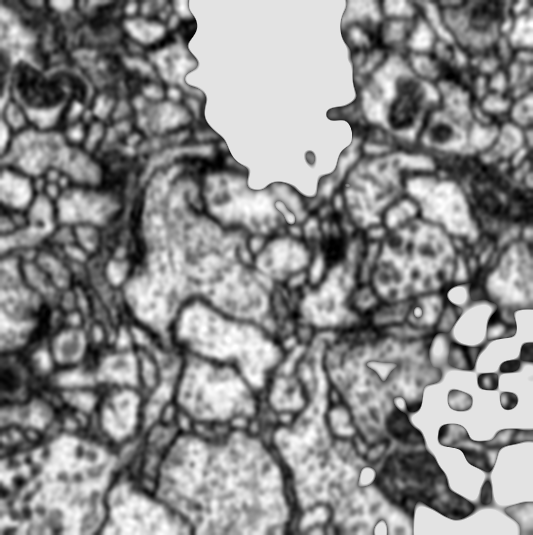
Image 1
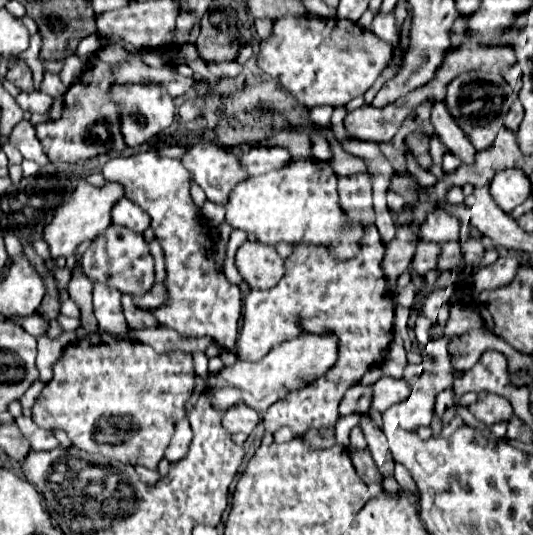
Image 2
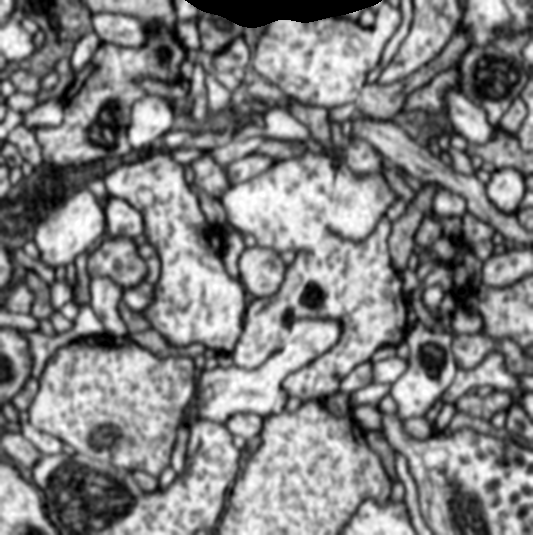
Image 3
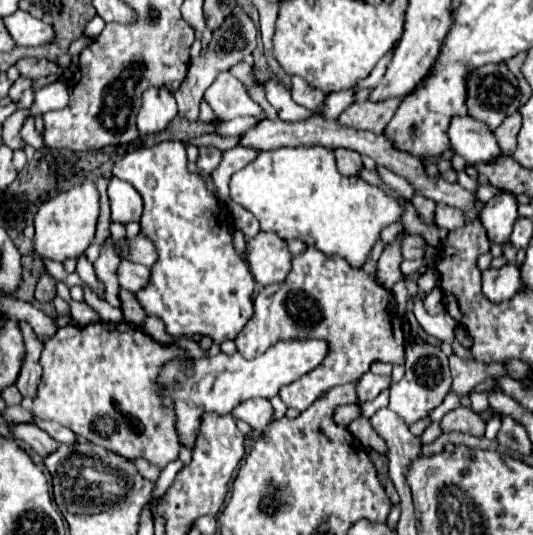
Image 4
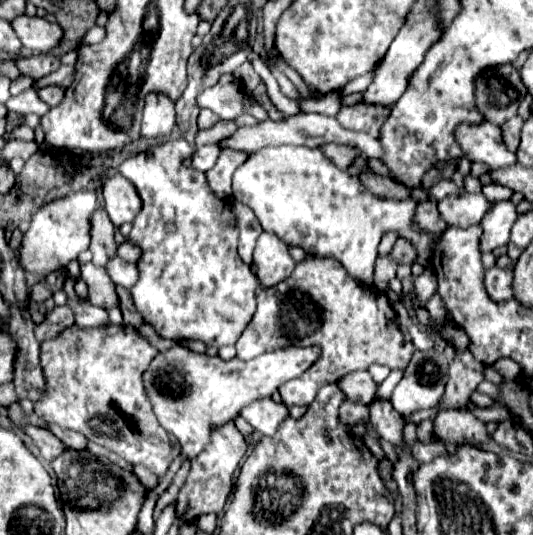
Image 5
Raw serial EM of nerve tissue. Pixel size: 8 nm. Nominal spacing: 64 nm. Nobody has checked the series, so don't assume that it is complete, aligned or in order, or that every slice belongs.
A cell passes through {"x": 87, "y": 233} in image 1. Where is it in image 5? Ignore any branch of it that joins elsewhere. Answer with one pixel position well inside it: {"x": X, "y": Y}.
{"x": 403, "y": 253}

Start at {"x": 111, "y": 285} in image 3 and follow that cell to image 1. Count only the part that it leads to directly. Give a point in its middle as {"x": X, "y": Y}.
{"x": 427, "y": 309}

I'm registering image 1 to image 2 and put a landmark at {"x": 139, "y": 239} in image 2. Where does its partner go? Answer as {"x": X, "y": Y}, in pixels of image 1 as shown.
{"x": 397, "y": 236}

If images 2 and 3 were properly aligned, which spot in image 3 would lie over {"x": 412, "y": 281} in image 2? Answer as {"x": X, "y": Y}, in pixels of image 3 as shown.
{"x": 421, "y": 256}

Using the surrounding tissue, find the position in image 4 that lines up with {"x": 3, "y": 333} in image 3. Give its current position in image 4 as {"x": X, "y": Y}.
{"x": 8, "y": 319}

